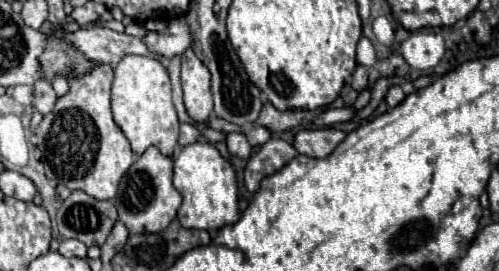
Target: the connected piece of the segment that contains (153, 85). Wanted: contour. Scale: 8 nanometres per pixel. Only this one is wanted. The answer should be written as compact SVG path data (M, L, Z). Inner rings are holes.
M148 55L122 57L114 69L112 113L116 125L124 131L136 155L142 155L150 145L154 145L162 155L172 155L178 141L178 115L172 103L168 69L158 59Z

